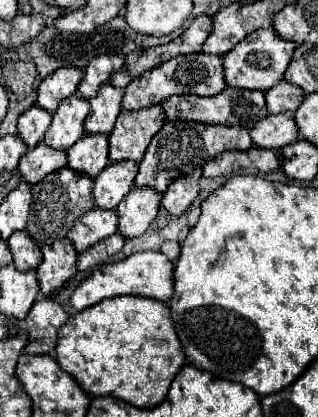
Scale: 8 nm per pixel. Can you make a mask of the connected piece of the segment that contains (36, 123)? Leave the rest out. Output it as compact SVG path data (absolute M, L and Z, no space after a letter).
M33 105L31 111L23 113L17 121L19 137L23 139L23 143L29 149L33 149L37 143L41 143L41 139L43 139L49 125L51 125L51 113L47 113L41 107Z

